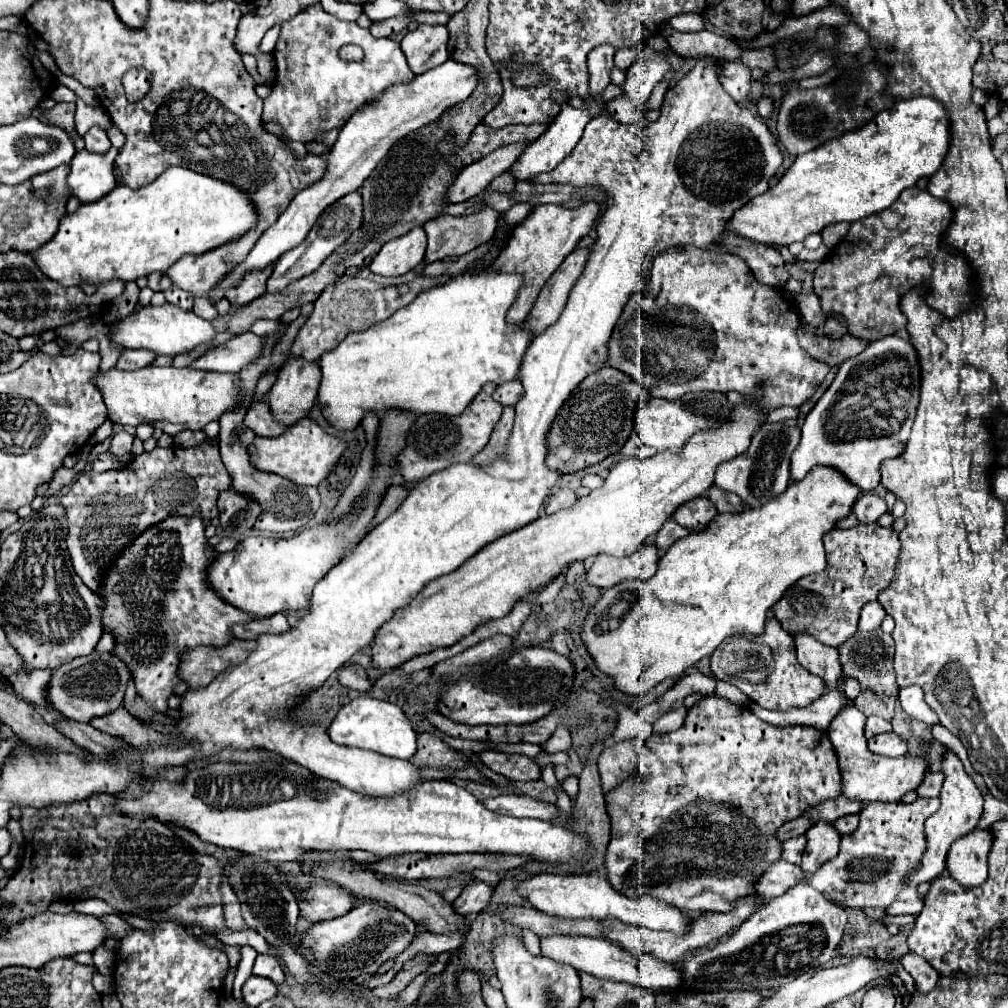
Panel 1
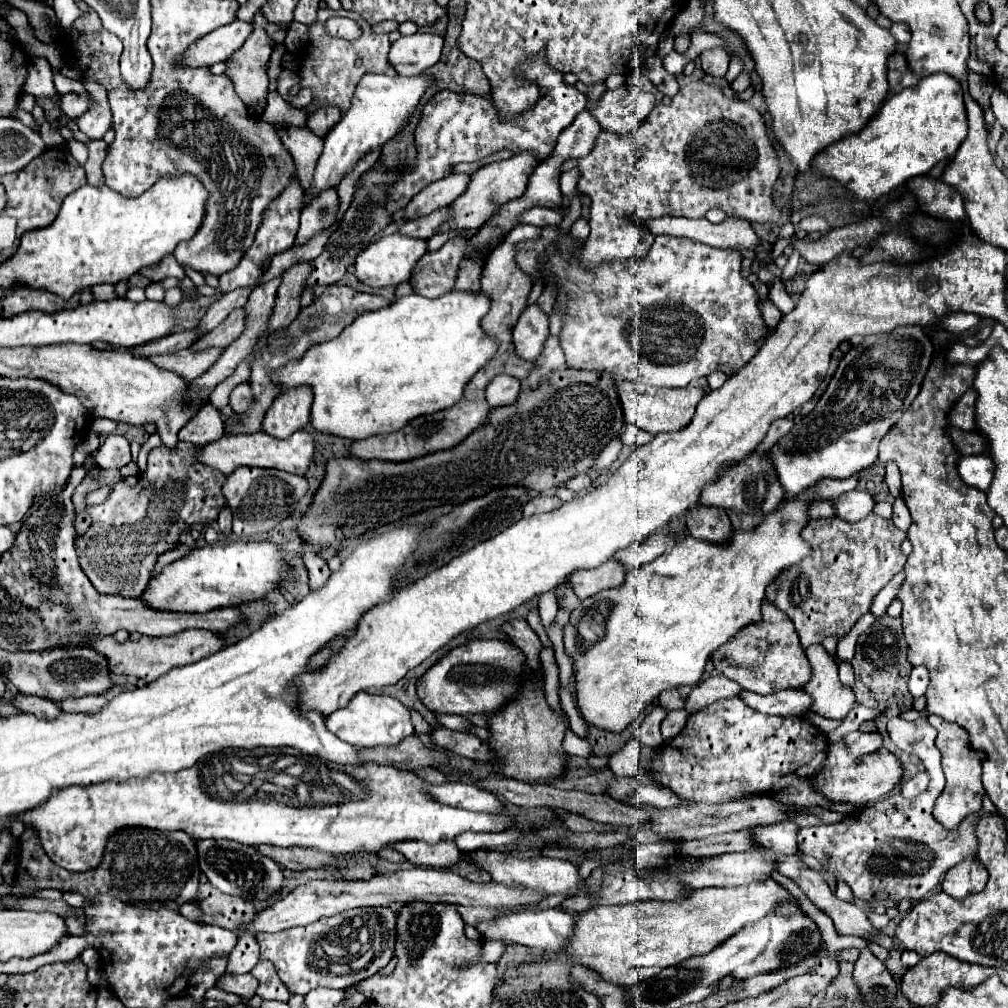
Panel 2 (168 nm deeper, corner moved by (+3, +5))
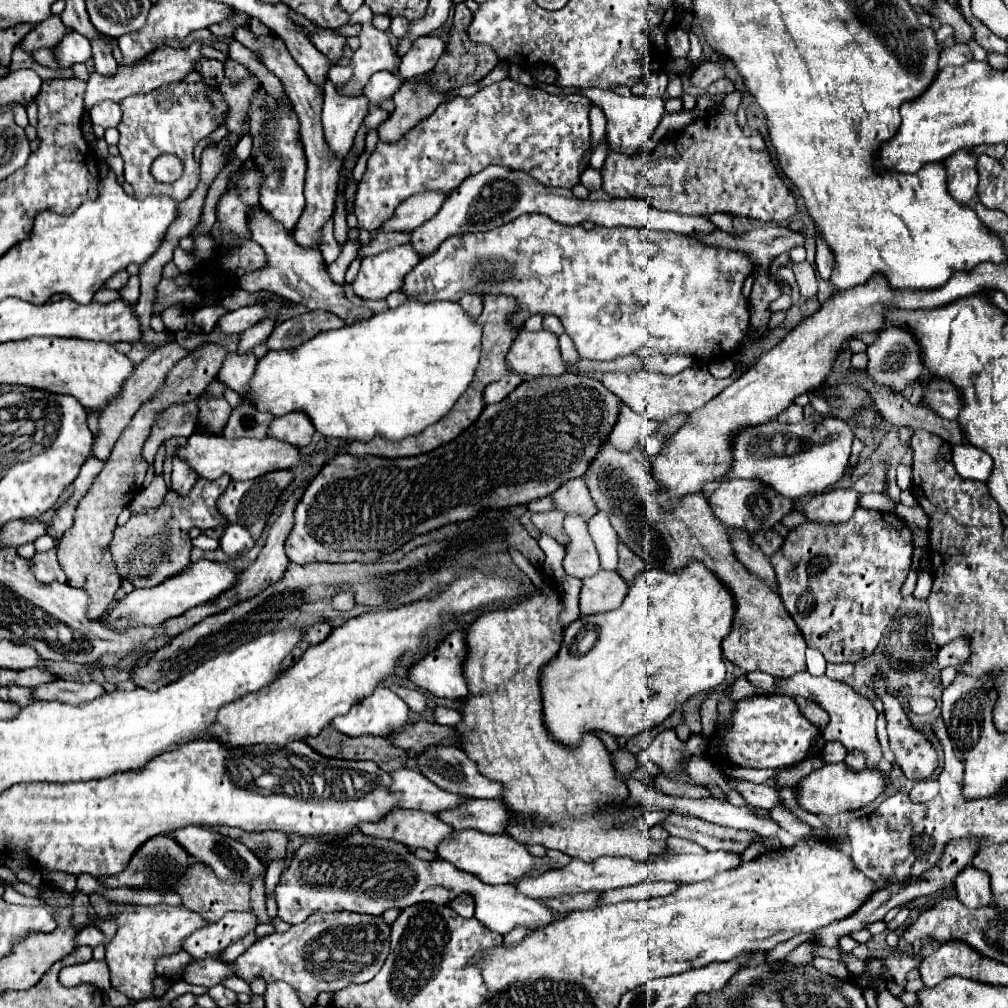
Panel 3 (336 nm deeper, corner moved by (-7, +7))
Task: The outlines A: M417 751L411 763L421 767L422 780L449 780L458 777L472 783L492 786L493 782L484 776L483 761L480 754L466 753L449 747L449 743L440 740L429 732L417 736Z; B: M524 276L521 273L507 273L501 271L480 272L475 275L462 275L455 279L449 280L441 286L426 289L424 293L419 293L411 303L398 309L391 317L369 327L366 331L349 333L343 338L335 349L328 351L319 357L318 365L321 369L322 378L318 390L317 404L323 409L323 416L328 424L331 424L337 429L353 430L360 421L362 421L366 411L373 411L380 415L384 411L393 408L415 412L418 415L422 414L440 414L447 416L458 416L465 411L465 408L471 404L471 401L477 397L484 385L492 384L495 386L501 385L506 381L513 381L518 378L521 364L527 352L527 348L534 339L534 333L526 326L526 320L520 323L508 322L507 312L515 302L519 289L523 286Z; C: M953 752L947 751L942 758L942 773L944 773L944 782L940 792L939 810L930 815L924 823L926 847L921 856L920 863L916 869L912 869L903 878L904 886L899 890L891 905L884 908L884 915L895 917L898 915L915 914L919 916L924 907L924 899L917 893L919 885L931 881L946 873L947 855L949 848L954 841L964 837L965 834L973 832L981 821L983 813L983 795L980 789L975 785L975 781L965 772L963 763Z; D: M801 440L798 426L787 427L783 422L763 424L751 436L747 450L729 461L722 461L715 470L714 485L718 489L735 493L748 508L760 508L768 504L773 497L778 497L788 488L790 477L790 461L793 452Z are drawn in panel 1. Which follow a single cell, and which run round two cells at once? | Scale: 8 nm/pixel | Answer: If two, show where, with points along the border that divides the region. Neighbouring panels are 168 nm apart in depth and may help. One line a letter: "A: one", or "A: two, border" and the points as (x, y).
A: one
B: one
C: one
D: one

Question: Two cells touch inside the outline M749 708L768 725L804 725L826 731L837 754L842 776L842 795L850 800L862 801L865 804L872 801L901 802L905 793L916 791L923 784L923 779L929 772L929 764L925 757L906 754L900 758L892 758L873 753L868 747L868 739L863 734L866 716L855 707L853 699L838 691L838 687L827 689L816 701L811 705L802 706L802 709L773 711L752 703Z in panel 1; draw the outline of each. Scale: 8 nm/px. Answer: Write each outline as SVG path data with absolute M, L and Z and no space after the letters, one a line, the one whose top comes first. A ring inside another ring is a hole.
M836 687L831 690L827 689L816 701L813 701L811 705L802 706L802 709L773 711L752 703L749 708L754 715L768 725L804 725L804 727L814 727L814 729L826 731L833 722L833 718L849 706L855 706L854 700L849 699L844 692L839 692Z
M855 706L842 710L829 725L829 740L837 754L842 776L842 795L850 800L869 804L872 801L901 802L908 791L916 791L929 772L925 757L906 754L900 758L881 756L868 747L868 739L863 734L866 716Z

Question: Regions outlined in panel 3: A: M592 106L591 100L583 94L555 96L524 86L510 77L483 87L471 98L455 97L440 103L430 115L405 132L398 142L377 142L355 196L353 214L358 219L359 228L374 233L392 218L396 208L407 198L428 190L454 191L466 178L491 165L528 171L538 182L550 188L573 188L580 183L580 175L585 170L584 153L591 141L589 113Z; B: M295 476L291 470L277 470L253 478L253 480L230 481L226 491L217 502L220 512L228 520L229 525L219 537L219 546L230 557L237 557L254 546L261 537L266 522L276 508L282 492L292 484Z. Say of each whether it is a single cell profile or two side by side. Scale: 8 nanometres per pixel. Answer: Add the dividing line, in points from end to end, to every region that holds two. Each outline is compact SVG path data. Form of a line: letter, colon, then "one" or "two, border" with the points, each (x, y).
A: one
B: two, border (229, 524), (238, 523), (241, 525), (254, 541)

